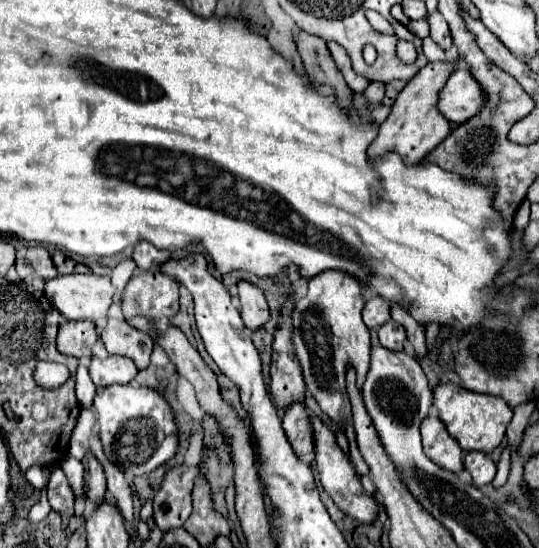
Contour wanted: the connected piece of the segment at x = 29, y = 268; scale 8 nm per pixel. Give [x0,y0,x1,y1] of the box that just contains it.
[16,245,58,279]

